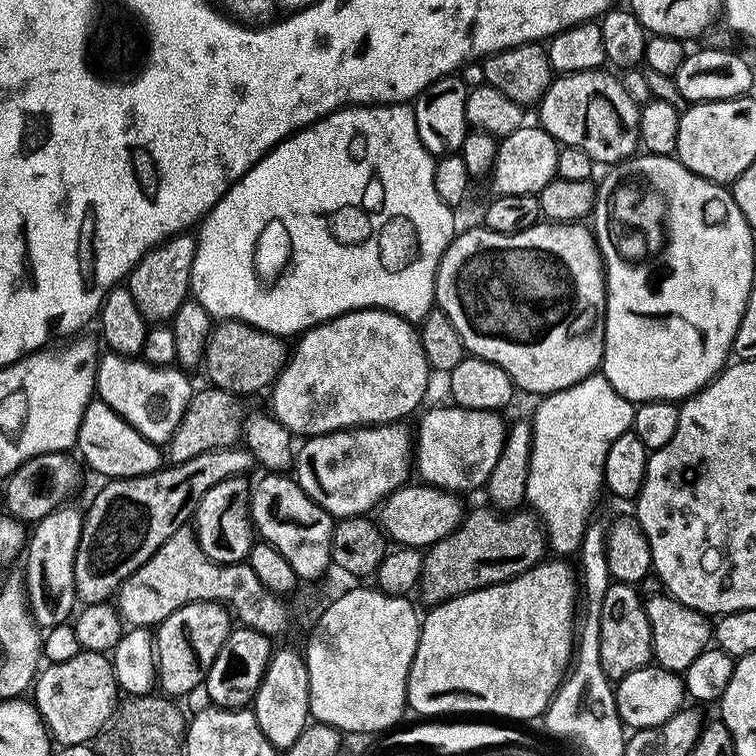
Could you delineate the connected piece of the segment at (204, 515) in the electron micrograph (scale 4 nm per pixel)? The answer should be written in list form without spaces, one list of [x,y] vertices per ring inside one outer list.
[[[236,476],[233,480],[222,482],[204,495],[202,502],[196,507],[194,517],[196,541],[202,546],[206,558],[210,558],[216,564],[245,563],[252,555],[252,547],[258,543],[258,536],[252,522],[248,482],[243,476]]]

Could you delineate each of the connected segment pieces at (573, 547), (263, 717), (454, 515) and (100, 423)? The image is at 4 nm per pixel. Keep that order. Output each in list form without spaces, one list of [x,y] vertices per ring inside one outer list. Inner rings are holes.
[[[597,374],[590,380],[584,380],[578,386],[574,386],[570,390],[562,390],[556,392],[552,396],[543,397],[539,401],[540,409],[536,412],[536,418],[531,421],[533,430],[533,450],[532,461],[529,470],[529,486],[527,503],[530,505],[531,511],[535,512],[540,518],[541,524],[548,538],[551,551],[560,558],[572,558],[579,553],[580,548],[584,545],[584,539],[588,533],[590,525],[593,523],[592,511],[596,508],[596,499],[600,496],[600,491],[605,491],[604,483],[604,467],[606,466],[606,458],[610,454],[610,446],[614,446],[614,442],[618,442],[618,438],[622,438],[622,434],[632,431],[632,423],[636,417],[636,408],[626,398],[622,398],[622,394],[618,394],[618,390],[614,390],[614,386],[610,386],[610,382],[604,379],[603,375]]]
[[[277,651],[275,655],[273,655],[270,666],[264,675],[262,686],[256,695],[254,711],[256,713],[258,726],[262,726],[262,734],[266,734],[266,738],[276,749],[287,750],[290,746],[294,746],[294,742],[298,742],[298,738],[302,738],[302,734],[310,727],[312,707],[310,706],[310,678],[308,677],[308,666],[305,657],[301,655],[301,653],[299,656],[296,652]]]
[[[412,482],[380,505],[378,524],[389,541],[397,540],[396,544],[405,548],[427,550],[442,542],[442,538],[450,538],[450,534],[457,532],[464,523],[466,507],[460,500],[463,499],[457,493],[443,492],[423,482]]]
[[[96,398],[86,410],[82,418],[82,426],[78,430],[76,448],[80,452],[79,459],[85,465],[89,464],[100,476],[105,476],[105,481],[111,482],[117,479],[129,480],[139,476],[149,476],[155,472],[161,472],[166,466],[166,452],[159,444],[151,444],[130,422],[123,420],[104,401]],[[116,468],[120,472],[116,472]]]

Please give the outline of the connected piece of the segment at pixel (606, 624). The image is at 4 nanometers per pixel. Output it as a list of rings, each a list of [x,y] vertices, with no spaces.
[[[612,582],[602,609],[601,662],[605,674],[613,682],[625,680],[630,674],[653,663],[652,631],[645,597],[631,584]]]

